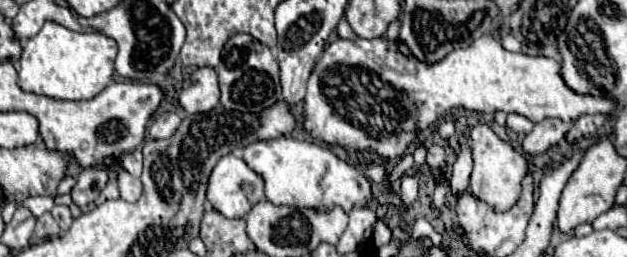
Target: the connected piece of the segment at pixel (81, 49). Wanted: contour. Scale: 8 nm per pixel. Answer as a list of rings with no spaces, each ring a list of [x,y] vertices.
[[[46,21],[40,33],[28,39],[24,45],[18,85],[24,91],[46,95],[52,99],[92,99],[110,83],[114,75],[116,53],[118,45],[114,43],[114,39],[102,33],[78,33],[54,21]]]

